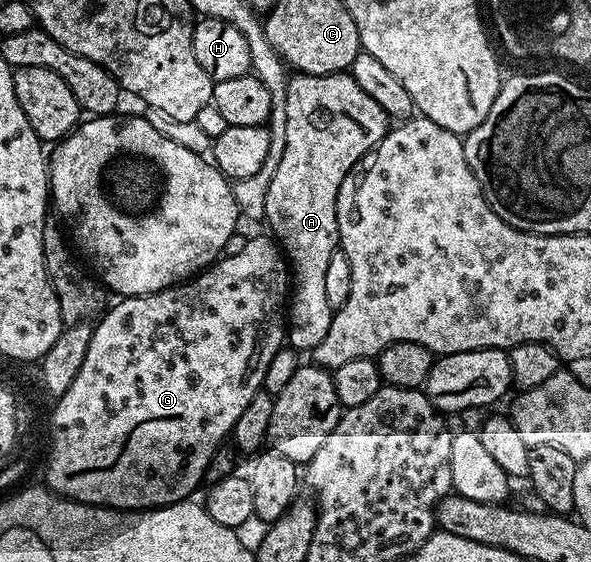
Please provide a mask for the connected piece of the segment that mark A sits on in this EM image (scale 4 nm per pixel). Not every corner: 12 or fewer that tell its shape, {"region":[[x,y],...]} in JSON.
{"region":[[349,73],[290,78],[265,225],[292,271],[288,346],[334,312],[338,193],[388,115]]}

